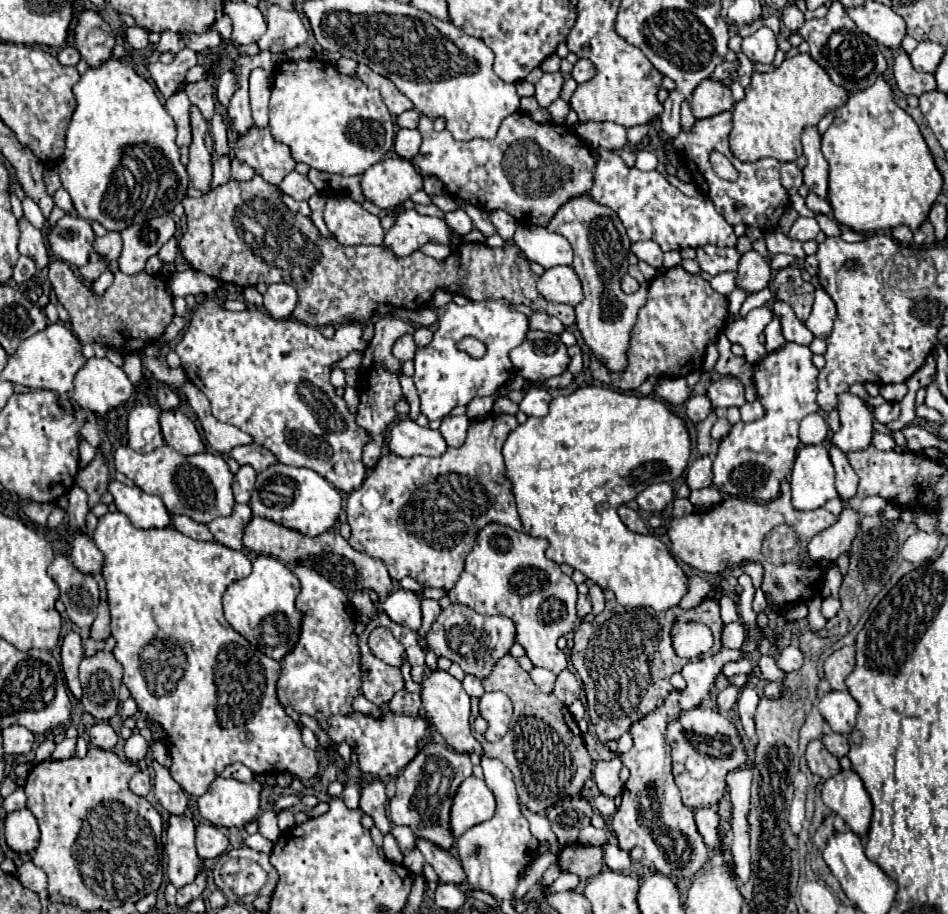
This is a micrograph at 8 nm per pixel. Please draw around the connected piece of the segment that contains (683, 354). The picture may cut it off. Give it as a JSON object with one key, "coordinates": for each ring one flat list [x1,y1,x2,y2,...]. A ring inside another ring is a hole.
{"coordinates":[[682,266,656,276,648,288,646,308,638,312,638,322,630,338,628,366,620,376,612,374,596,356,590,358,590,372,596,380,620,390,636,390,646,376,678,378,702,368,708,344,712,344,728,322,728,298,718,294,702,276,688,274]]}

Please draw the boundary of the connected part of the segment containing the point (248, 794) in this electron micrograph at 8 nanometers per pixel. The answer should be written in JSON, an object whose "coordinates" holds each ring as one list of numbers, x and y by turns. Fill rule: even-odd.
{"coordinates":[[216,776,198,798,200,816,218,828,244,828,260,808,260,784]]}

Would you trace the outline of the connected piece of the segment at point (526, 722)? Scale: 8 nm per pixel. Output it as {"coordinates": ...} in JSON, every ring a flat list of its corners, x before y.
{"coordinates":[[504,656,494,664,492,674,484,680,484,688,500,690,508,694,508,698,512,698,514,716,510,720,510,730,502,740,494,744,476,734,474,721,479,714,479,698,471,697,471,732,482,744,484,756,498,758,512,770,522,804,530,812,542,812,556,800,578,794,584,782,592,776,592,758,568,708,554,694,540,692,538,686,534,686,534,682,530,680,530,674,524,672,512,656]]}

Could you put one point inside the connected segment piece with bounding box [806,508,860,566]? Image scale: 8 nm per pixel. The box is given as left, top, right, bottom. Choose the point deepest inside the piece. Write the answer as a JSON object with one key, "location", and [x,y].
{"location":[828,545]}

